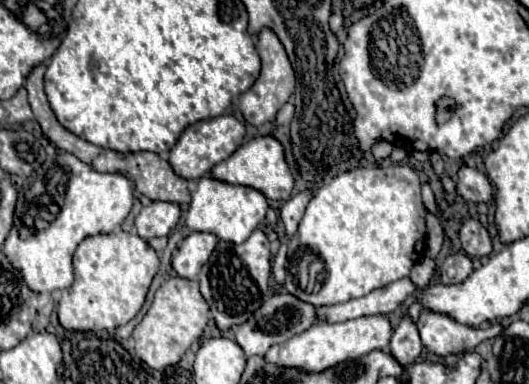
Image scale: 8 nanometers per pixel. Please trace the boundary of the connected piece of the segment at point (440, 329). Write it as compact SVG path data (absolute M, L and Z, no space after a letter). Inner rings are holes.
M424 308L418 318L418 332L422 344L430 352L438 356L446 356L446 354L464 352L466 344L480 344L486 339L495 338L502 332L502 326L497 323L485 330L474 330L470 326L458 324L446 314L430 312L428 308Z

